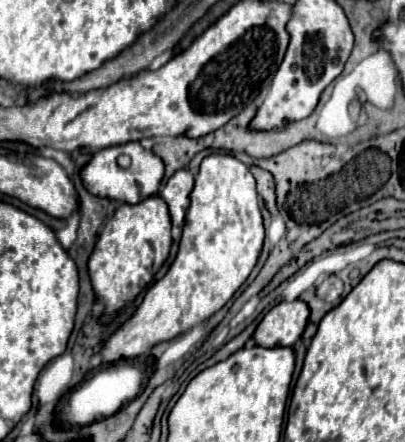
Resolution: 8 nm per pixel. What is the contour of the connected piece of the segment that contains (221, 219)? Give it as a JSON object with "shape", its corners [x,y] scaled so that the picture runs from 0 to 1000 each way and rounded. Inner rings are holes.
{"shape":[[[565,348],[511,353],[481,403],[472,462],[452,507],[437,584],[417,615],[358,665],[333,715],[254,783],[259,819],[338,810],[388,774],[422,769],[546,701],[630,606],[654,543],[630,403],[595,362]]]}

